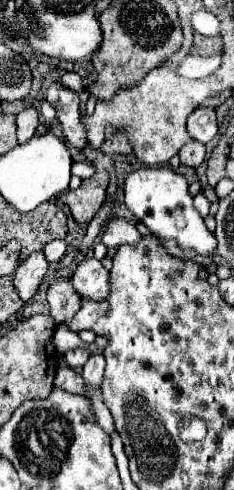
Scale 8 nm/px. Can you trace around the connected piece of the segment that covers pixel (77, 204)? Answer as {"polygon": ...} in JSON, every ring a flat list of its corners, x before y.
{"polygon":[[95,172,91,178,83,180,77,190,65,190,61,194,61,202,69,206,75,222,85,224,99,212,107,196,107,184,109,184,109,174]]}

